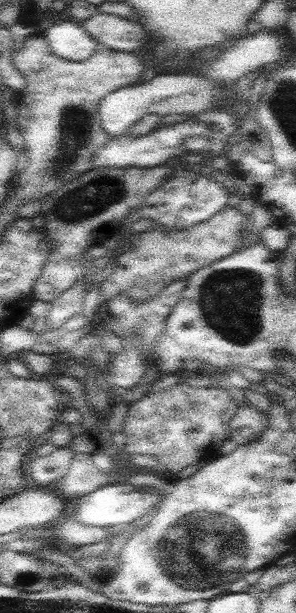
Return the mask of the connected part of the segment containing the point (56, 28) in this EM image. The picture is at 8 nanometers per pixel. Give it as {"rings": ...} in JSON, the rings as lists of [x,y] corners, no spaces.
{"rings":[[[72,19],[53,23],[40,33],[47,39],[54,55],[70,61],[81,62],[88,59],[98,45],[84,29],[83,24]]]}

